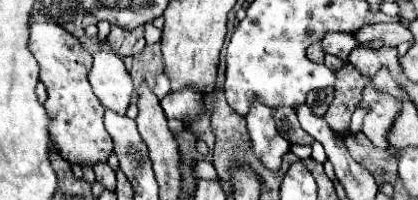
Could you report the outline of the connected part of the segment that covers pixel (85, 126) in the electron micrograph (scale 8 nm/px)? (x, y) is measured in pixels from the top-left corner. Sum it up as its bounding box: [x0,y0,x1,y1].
[29,23,113,167]

